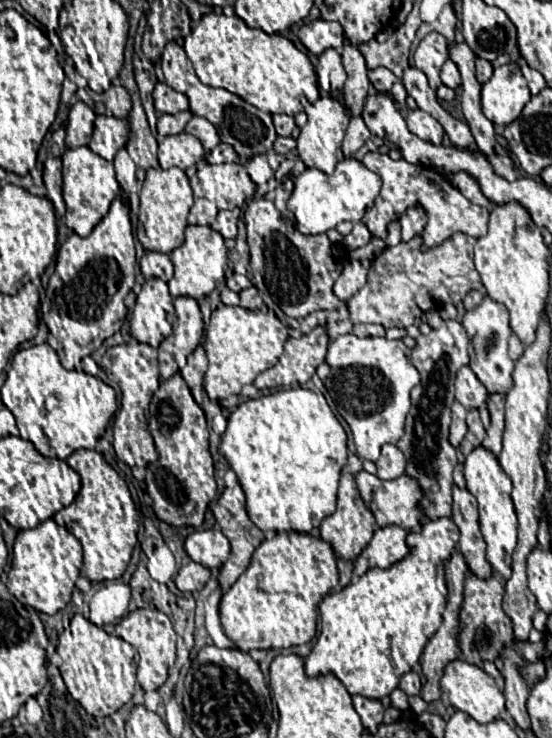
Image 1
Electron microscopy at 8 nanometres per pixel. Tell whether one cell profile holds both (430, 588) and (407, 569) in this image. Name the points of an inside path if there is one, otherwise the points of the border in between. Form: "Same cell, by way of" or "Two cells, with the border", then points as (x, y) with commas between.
Same cell, by way of (431, 583), (422, 579)

